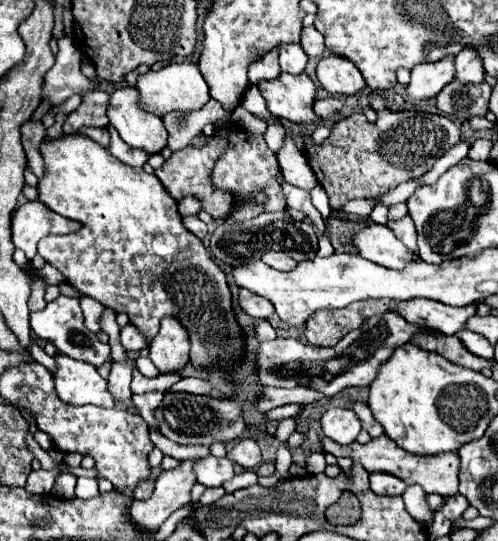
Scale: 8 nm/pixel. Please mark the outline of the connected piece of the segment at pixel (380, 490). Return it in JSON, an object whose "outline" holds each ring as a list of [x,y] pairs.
{"outline":[[[371,473],[369,477],[371,489],[377,495],[403,495],[407,485],[403,481],[397,481],[397,477],[389,477],[389,473]]]}

